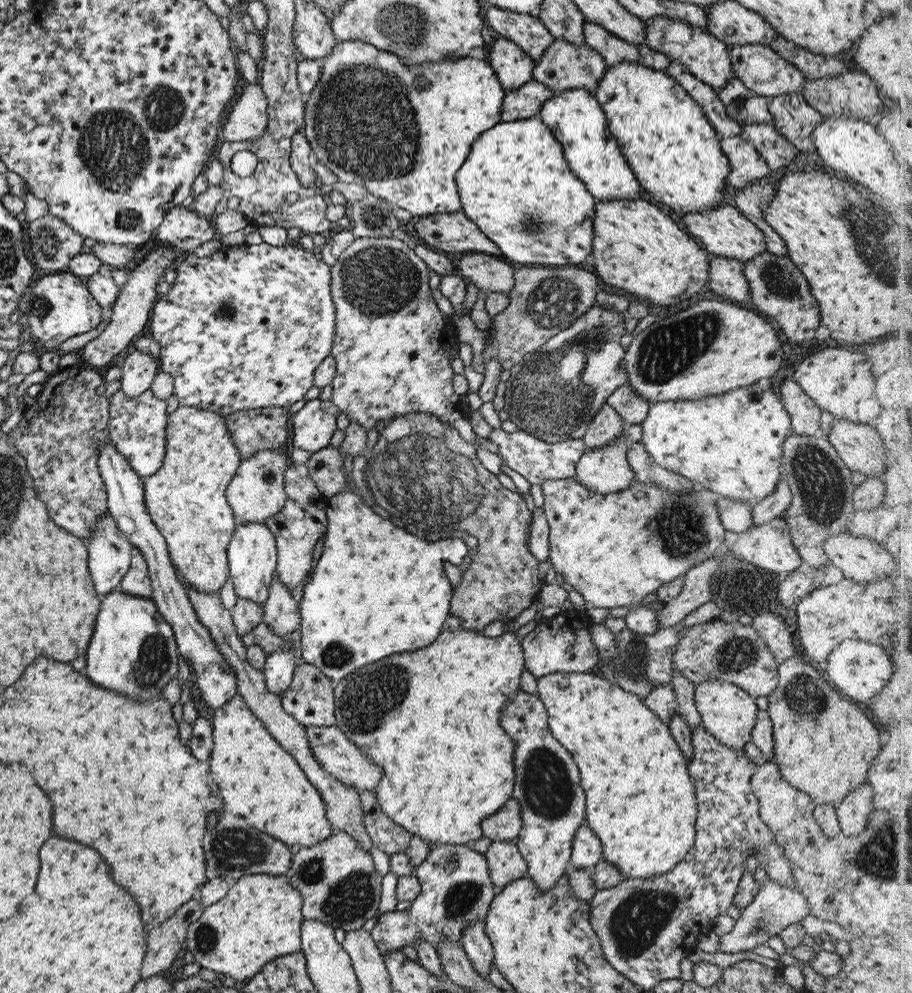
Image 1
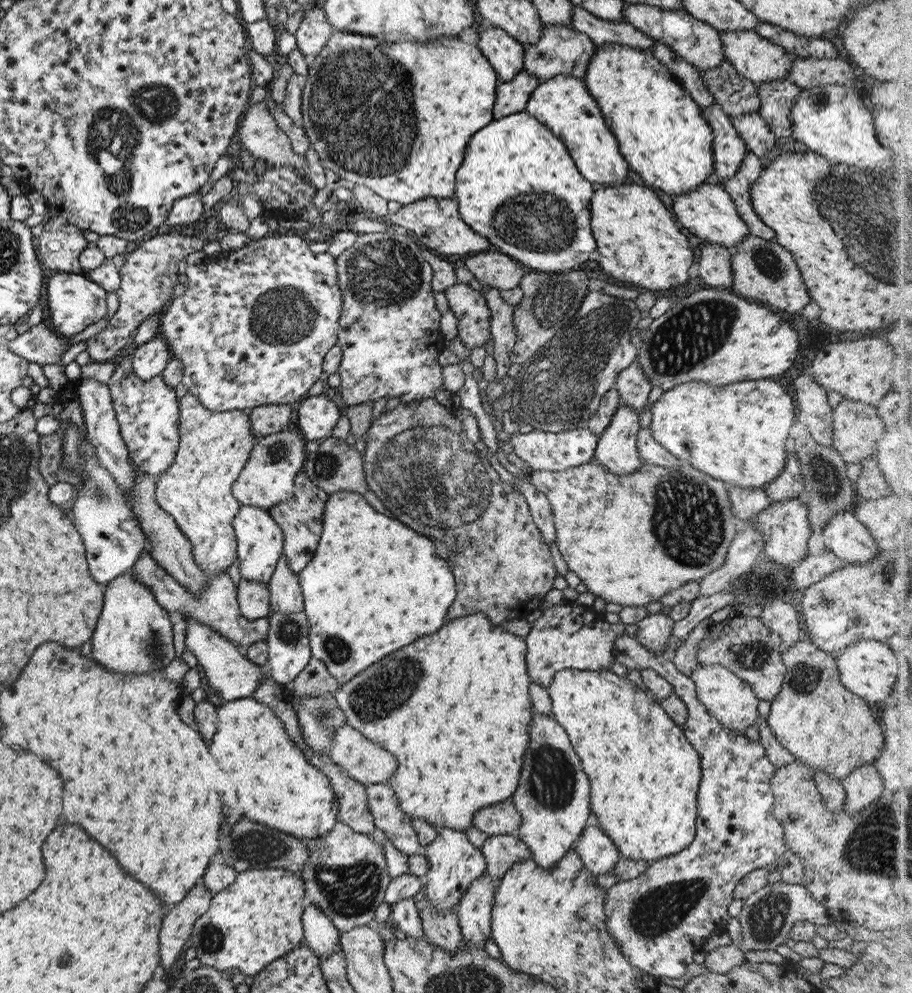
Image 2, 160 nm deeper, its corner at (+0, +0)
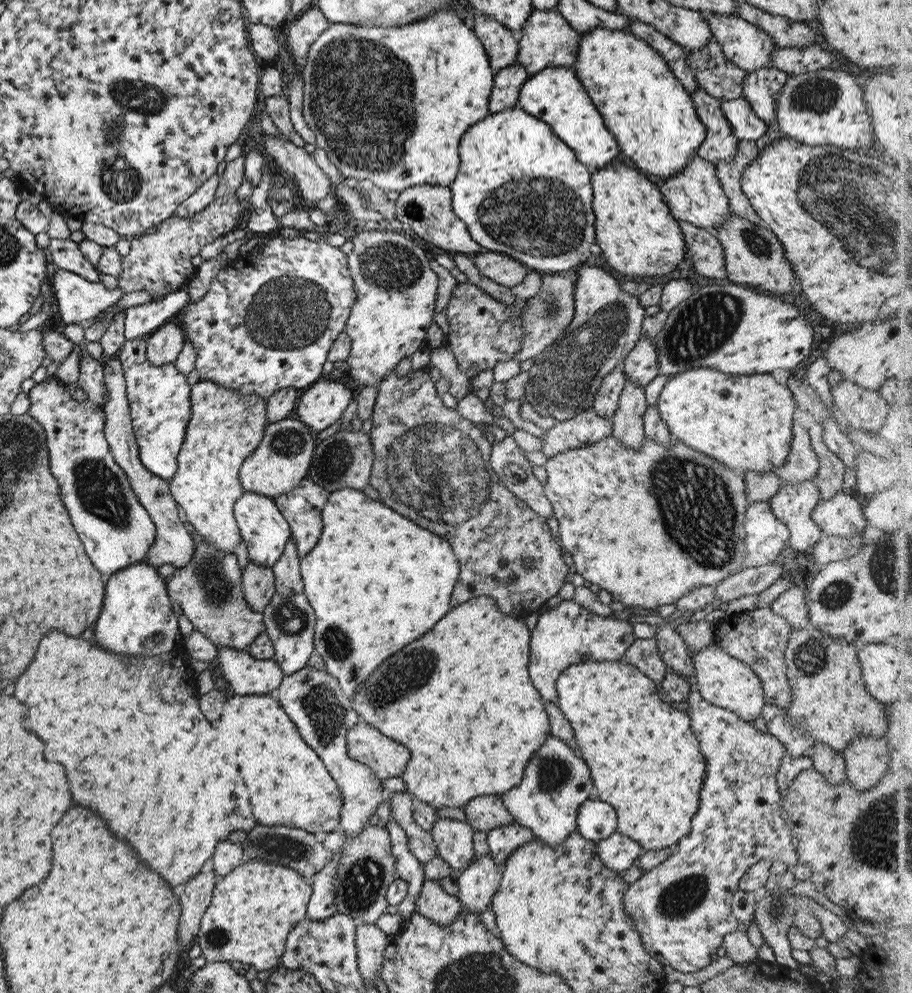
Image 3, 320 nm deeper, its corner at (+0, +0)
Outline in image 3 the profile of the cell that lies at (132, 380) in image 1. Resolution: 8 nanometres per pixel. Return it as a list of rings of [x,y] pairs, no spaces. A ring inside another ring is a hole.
[[[171,319],[146,337],[146,359],[150,365],[173,363],[181,352],[184,341],[181,326]]]

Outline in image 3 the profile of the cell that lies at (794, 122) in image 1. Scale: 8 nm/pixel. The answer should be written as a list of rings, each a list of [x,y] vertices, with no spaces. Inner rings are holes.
[[[767,66],[743,77],[741,97],[750,103],[751,110],[765,124],[775,120],[774,100],[787,75],[782,70]]]

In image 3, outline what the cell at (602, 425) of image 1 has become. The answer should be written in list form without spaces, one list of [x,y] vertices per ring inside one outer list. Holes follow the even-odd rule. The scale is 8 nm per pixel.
[[[621,367],[612,368],[608,374],[604,376],[601,384],[594,392],[591,406],[599,416],[608,419],[614,416],[620,392],[626,381]]]

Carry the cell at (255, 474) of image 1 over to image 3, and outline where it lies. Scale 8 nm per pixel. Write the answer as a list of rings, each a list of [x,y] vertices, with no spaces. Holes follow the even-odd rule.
[[[285,418],[269,423],[264,428],[259,446],[245,457],[239,468],[238,477],[242,490],[271,498],[293,490],[306,477],[316,441],[313,431],[299,419]]]

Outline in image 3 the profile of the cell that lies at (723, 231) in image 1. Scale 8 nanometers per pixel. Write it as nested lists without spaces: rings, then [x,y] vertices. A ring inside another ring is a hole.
[[[697,155],[691,157],[680,171],[665,177],[663,184],[658,189],[661,200],[667,206],[673,219],[687,222],[691,226],[697,226],[697,228],[703,228],[712,233],[727,220],[727,216],[731,213],[729,200],[721,190],[714,171],[714,164]]]

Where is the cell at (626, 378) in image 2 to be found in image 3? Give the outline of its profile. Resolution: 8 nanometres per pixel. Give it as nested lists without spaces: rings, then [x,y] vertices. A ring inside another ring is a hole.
[[[647,335],[640,336],[633,348],[624,356],[621,369],[626,380],[633,381],[643,388],[649,384],[658,374],[654,338]]]

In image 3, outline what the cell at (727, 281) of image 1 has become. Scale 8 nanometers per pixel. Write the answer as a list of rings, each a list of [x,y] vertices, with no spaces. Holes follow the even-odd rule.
[[[681,220],[676,222],[697,274],[707,278],[726,278],[723,248],[714,233]]]

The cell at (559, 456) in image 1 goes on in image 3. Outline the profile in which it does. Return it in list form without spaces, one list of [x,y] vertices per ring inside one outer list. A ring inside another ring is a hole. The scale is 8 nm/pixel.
[[[589,407],[573,418],[555,422],[540,438],[543,443],[541,452],[549,460],[561,451],[577,446],[584,447],[611,434],[610,419],[599,416],[592,407]]]

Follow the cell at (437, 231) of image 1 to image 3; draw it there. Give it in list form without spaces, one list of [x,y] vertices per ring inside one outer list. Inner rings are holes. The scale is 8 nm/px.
[[[419,184],[405,188],[395,200],[395,218],[404,228],[419,238],[430,242],[434,247],[449,251],[452,254],[479,254],[483,250],[471,240],[465,224],[455,217],[451,209],[451,194],[445,186]]]

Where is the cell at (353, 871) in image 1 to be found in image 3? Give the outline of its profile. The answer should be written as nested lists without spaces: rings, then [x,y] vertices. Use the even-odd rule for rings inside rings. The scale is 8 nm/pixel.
[[[366,825],[357,836],[346,839],[344,832],[337,828],[326,832],[322,843],[329,857],[335,855],[339,859],[333,881],[336,912],[350,916],[357,924],[373,924],[386,912],[388,902],[384,894],[389,883],[396,878],[388,832],[378,825]]]

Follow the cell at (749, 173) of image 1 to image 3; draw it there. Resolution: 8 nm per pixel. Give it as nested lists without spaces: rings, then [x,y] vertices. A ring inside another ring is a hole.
[[[697,86],[690,92],[695,114],[703,124],[705,138],[696,148],[696,155],[711,164],[728,161],[735,152],[738,138],[732,133],[729,123],[720,109],[720,100],[709,96]]]

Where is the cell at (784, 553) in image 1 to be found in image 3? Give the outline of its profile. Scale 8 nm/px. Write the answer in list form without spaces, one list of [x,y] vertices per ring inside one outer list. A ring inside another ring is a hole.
[[[814,479],[781,484],[769,499],[771,512],[787,526],[787,546],[794,552],[806,553],[823,536],[819,525],[811,518],[811,511],[820,499]]]

